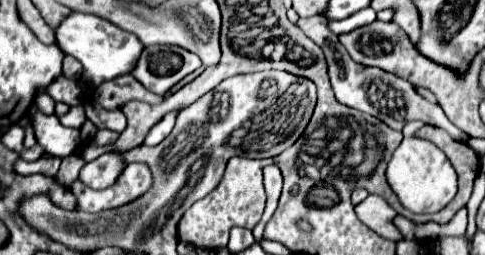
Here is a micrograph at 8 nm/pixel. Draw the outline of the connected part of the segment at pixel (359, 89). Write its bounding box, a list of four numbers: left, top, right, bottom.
[297,17,469,143]

